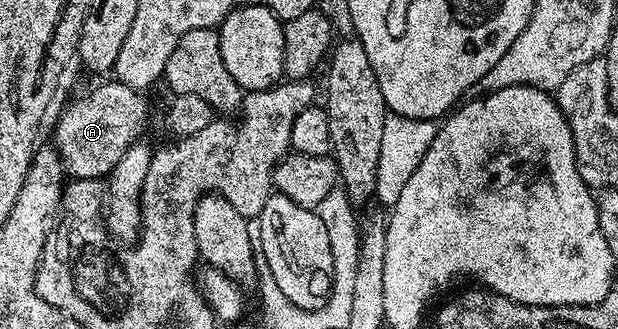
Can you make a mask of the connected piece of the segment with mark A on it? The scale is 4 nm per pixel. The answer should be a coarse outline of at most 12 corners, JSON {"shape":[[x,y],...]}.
{"shape":[[113,78],[65,108],[52,143],[101,180],[146,135],[149,104]]}

